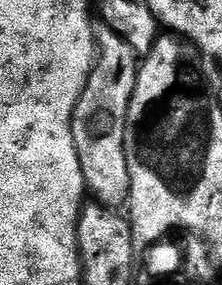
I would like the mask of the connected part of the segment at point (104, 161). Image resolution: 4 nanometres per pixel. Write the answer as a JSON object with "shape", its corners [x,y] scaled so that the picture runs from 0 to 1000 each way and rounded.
{"shape":[[[450,88],[432,116],[432,225],[414,232],[387,312],[351,340],[351,368],[324,400],[333,523],[351,523],[351,565],[378,611],[378,653],[410,695],[468,726],[541,733],[572,716],[586,677],[586,593],[568,579],[568,411],[586,382],[586,340],[604,326],[622,193],[554,133],[545,112],[495,88]]]}

